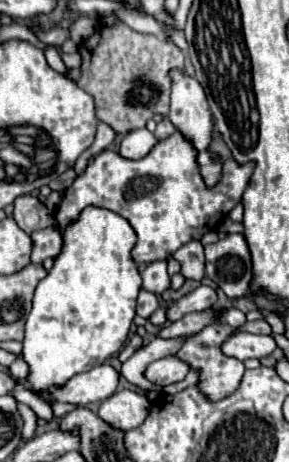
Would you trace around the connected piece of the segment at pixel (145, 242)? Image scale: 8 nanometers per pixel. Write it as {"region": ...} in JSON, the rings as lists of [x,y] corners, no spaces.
{"region":[[[178,131],[172,137],[158,141],[156,147],[138,161],[124,159],[114,151],[102,151],[64,191],[64,199],[55,212],[58,229],[64,233],[64,229],[80,217],[84,207],[104,207],[120,213],[136,231],[136,245],[132,247],[132,259],[136,263],[172,257],[172,253],[184,243],[202,239],[202,235],[216,229],[228,211],[242,199],[242,193],[248,185],[252,165],[236,165],[218,133],[212,149],[224,161],[224,177],[214,189],[206,189],[198,173],[196,151],[186,139],[182,139]]]}

